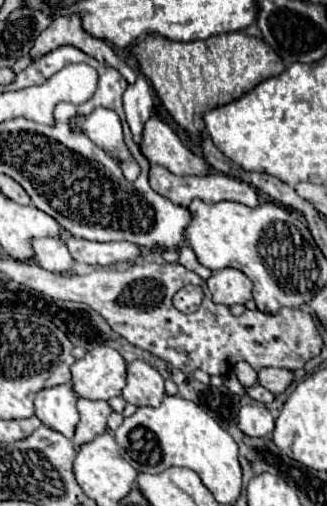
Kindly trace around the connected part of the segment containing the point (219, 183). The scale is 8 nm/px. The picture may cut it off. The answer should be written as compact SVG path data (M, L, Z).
M151 166L149 182L157 194L165 196L167 200L171 200L179 206L189 206L193 198L201 198L207 204L215 204L219 200L233 200L233 202L241 202L251 208L259 204L259 194L249 182L243 182L239 178L233 178L233 176L227 176L221 172L213 172L213 174L205 174L205 176L175 176L163 166Z

